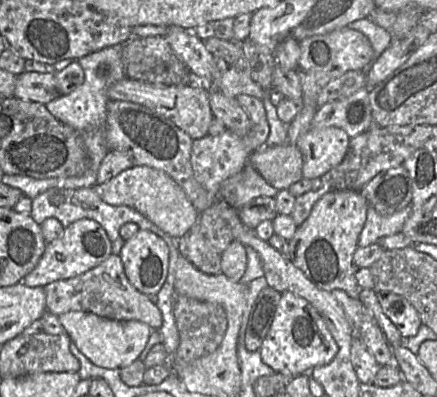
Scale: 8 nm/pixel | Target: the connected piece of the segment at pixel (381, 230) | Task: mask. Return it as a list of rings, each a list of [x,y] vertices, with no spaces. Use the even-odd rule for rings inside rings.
[[[411,205],[387,216],[380,215],[374,208],[369,207],[365,225],[358,239],[358,247],[369,246],[377,243],[382,237],[401,232],[411,213]]]

